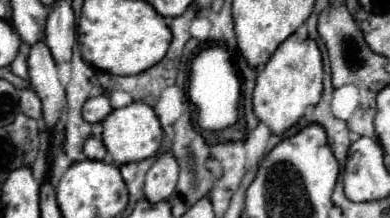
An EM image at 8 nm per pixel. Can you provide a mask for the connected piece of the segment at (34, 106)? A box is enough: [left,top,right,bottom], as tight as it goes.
[19,90,43,118]

